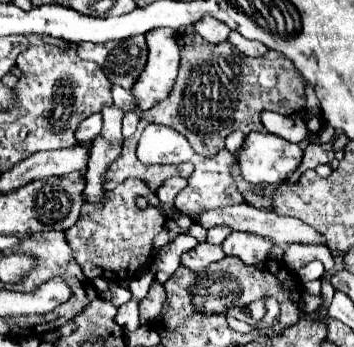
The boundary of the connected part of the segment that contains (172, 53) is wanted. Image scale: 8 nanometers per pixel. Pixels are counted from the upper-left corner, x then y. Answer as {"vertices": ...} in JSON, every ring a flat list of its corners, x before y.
{"vertices":[[157,28,157,30,151,30,149,34,145,34,147,38,147,46,149,46,149,58,147,58,147,66,145,70,141,72,141,76,137,78,137,82,133,84,131,88,131,94,135,96,135,108,125,112,123,116,123,138,129,138,139,120,141,120,141,114,149,108,153,108,157,102,165,100,175,84,175,78,177,78,177,68,179,68,179,46,175,42,175,30,169,30,169,28]]}

